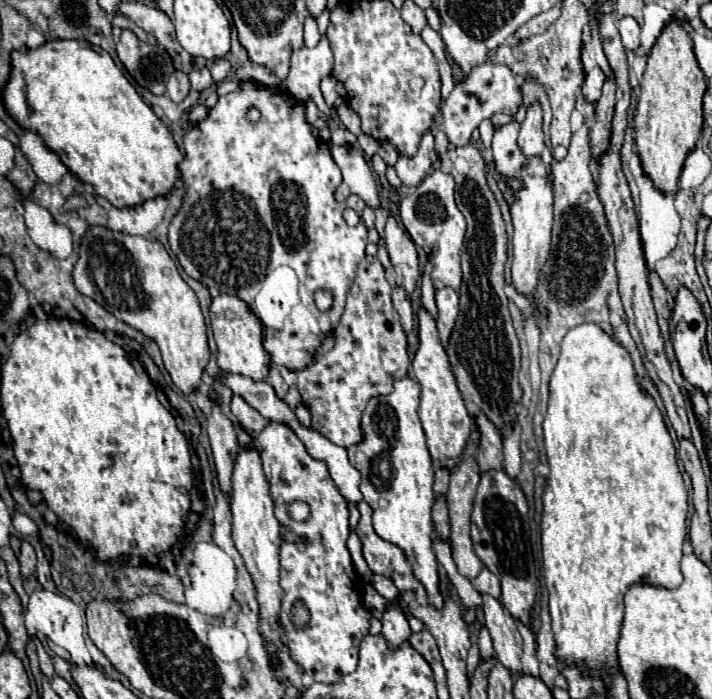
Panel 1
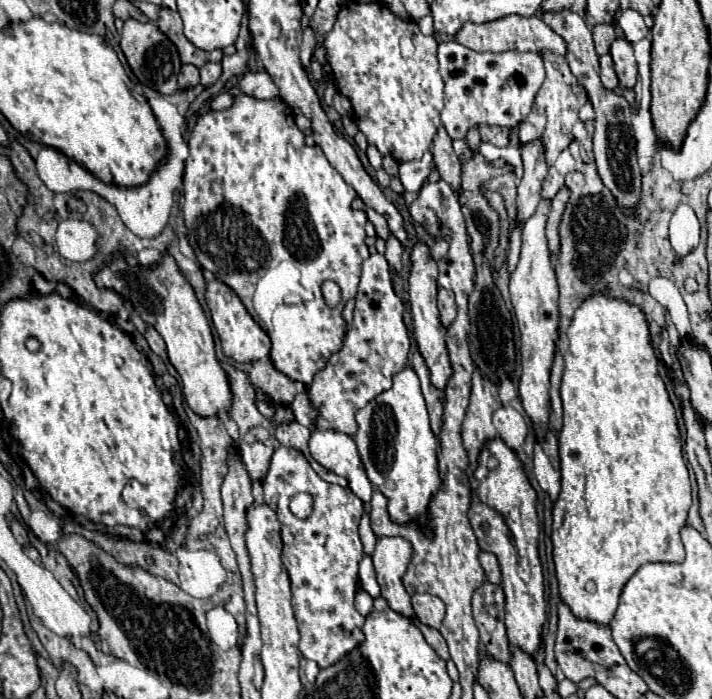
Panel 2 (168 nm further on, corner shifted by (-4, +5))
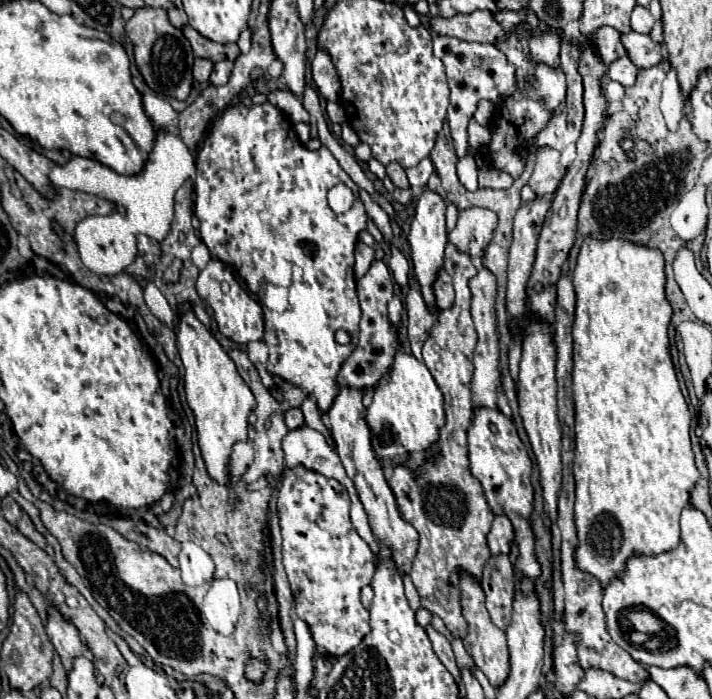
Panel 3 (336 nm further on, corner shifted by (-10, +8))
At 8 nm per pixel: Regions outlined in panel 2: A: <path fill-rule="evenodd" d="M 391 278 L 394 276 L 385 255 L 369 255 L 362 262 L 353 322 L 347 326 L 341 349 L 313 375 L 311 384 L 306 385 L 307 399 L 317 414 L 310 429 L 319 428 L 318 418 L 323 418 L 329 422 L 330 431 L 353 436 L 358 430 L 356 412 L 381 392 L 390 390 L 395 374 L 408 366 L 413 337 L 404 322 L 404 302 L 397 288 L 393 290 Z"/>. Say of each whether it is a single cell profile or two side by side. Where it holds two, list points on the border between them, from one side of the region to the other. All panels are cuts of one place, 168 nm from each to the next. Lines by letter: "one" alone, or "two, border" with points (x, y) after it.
A: one

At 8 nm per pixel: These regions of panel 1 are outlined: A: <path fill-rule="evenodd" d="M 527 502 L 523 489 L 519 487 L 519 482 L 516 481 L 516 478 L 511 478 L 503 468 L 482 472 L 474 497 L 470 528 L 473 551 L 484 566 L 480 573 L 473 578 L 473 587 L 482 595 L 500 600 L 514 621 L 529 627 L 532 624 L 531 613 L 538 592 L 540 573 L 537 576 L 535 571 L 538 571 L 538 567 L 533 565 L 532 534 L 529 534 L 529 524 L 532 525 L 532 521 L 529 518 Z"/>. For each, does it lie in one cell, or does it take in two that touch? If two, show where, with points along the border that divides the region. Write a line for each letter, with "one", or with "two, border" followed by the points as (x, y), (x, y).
A: two, border (484, 566), (498, 579), (500, 599)

